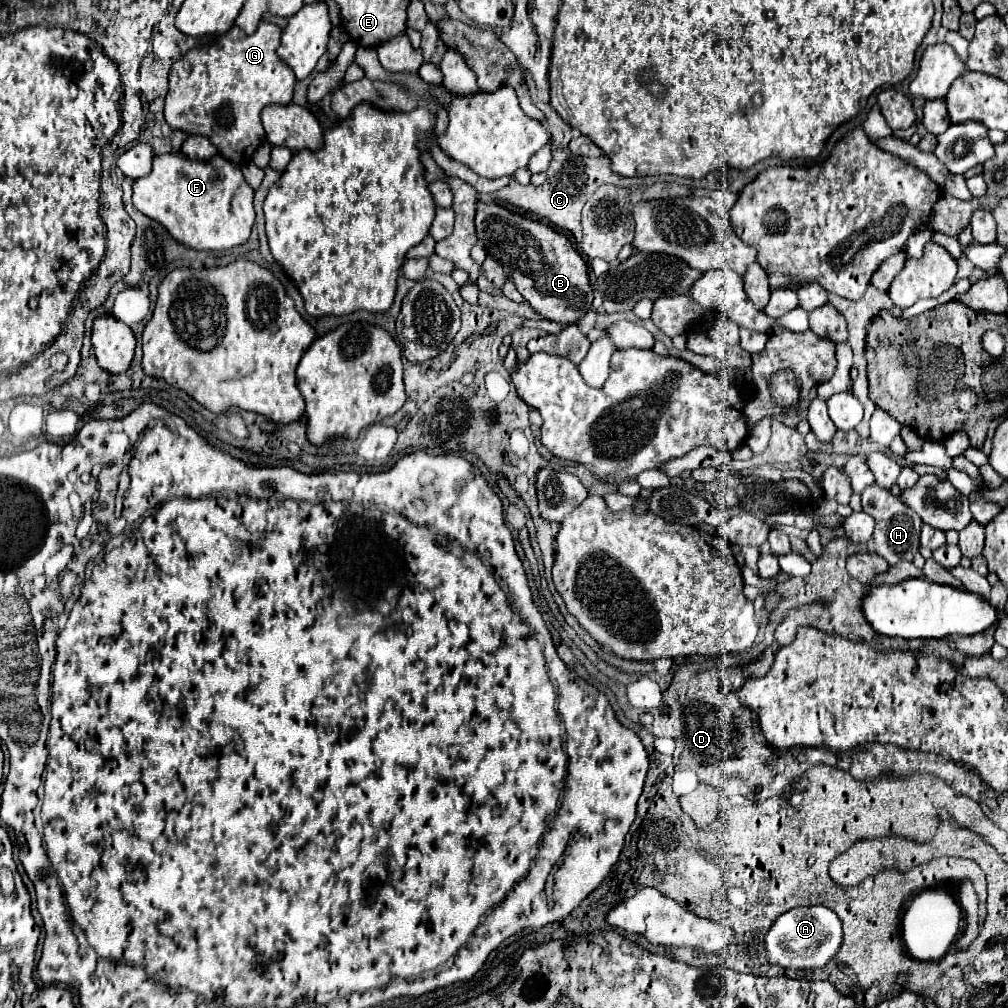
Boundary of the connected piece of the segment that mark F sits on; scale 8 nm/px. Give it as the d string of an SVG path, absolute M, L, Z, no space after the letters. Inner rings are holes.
M181 153L157 155L153 159L153 171L145 177L139 177L133 183L133 205L147 217L161 223L173 239L191 247L191 249L231 249L249 239L251 227L255 223L253 209L253 189L243 179L241 169L235 163L225 161L221 155L215 155L209 161L189 161Z

